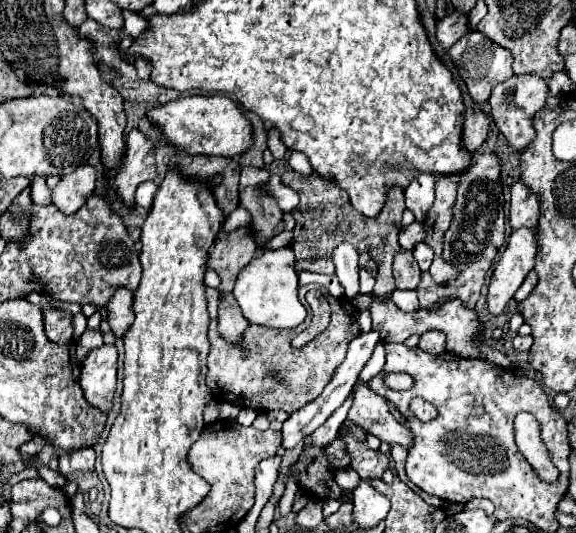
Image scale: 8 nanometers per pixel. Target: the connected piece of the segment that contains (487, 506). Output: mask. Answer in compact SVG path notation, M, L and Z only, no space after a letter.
M474 499L467 504L465 504L466 509L482 509L488 516L493 515L494 505L490 500L487 499Z

